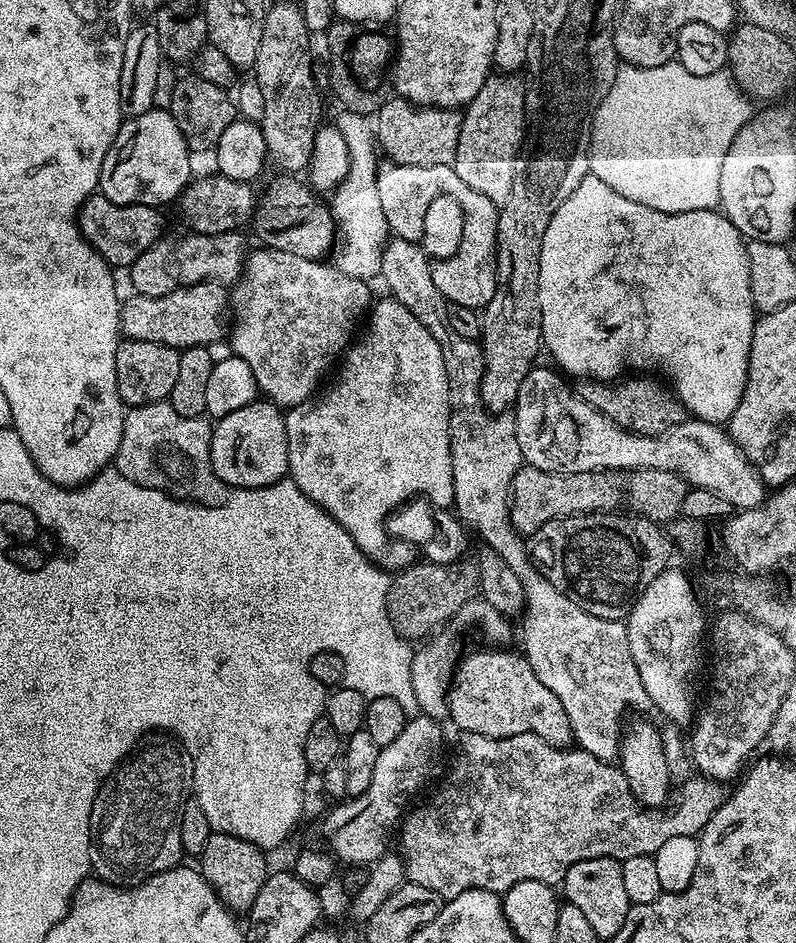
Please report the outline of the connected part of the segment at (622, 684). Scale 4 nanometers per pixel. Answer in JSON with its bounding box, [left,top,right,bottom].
[380,238,649,762]

